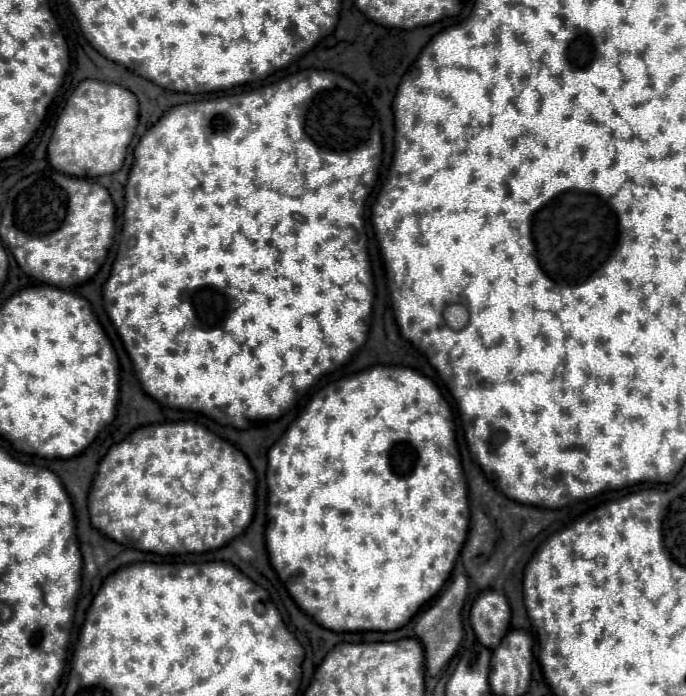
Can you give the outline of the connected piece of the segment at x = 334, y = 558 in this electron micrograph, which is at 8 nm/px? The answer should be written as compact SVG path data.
M377 365L330 383L313 396L305 410L288 427L286 434L268 452L268 524L266 524L266 548L270 564L278 578L284 582L296 604L310 614L320 626L332 632L364 632L364 630L396 630L402 628L426 603L436 599L449 580L468 534L468 498L466 480L460 466L458 448L452 434L452 412L448 402L438 392L436 384L404 366Z

